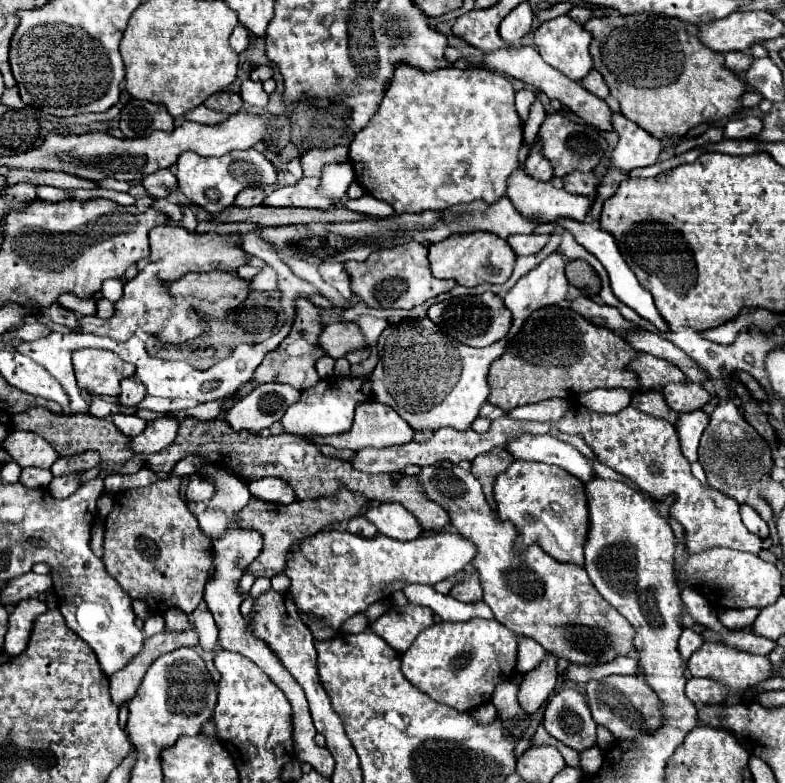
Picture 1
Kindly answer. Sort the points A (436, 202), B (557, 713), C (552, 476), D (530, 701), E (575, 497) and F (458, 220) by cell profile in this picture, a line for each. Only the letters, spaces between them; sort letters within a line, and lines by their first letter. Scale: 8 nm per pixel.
A
B
C E
D
F

